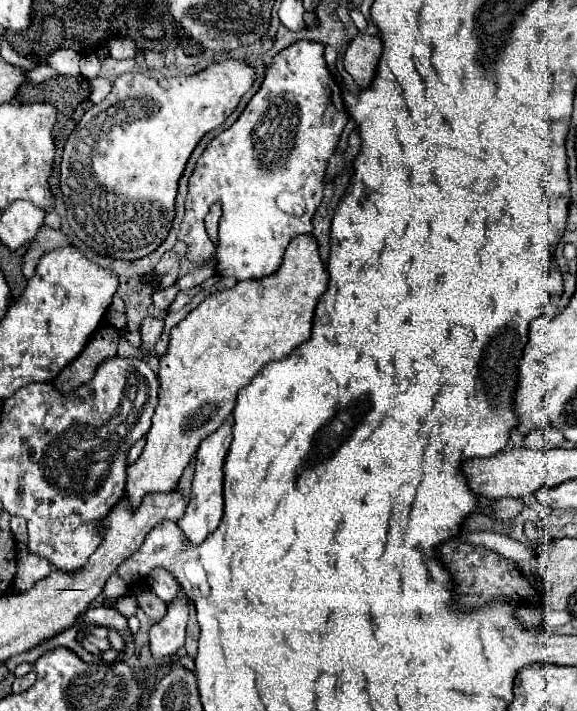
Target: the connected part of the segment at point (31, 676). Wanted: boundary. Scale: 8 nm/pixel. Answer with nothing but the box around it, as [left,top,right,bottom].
[12,672,36,692]

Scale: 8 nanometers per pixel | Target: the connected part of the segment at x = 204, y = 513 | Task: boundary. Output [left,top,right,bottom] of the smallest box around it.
[176,422,232,546]

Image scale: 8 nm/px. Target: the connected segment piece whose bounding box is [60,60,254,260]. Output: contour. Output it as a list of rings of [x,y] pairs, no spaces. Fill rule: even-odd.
[[[224,60],[192,76],[154,80],[140,72],[130,72],[116,78],[112,92],[80,118],[64,144],[60,190],[64,194],[72,232],[96,254],[114,260],[138,260],[156,250],[166,240],[172,226],[178,178],[192,150],[206,132],[218,128],[234,112],[252,82],[254,70],[240,60]]]

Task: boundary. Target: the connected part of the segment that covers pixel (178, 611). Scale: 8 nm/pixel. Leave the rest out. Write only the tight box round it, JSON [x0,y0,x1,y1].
[148,598,188,658]

